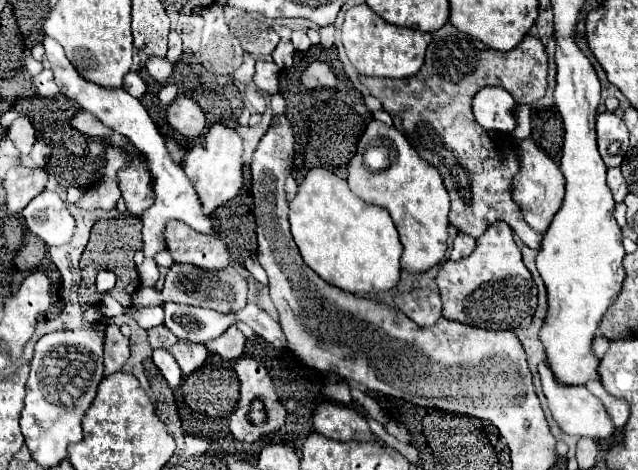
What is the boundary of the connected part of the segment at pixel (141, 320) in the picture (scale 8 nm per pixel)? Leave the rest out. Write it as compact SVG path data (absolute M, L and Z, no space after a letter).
M160 305L148 307L148 309L142 309L138 313L134 313L134 319L140 327L144 329L151 329L164 323L164 310Z

